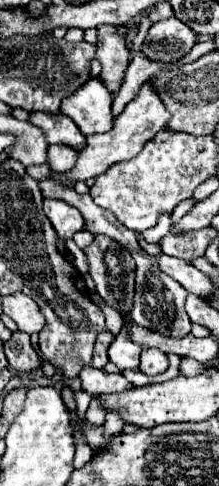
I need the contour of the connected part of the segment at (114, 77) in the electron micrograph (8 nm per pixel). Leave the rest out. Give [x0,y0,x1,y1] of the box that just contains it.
[96,24,130,98]

